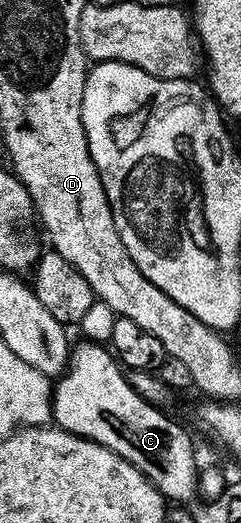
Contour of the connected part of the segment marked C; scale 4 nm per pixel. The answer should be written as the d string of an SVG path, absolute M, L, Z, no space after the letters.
M81 340L81 345L71 350L70 368L55 382L52 395L52 421L59 428L79 437L89 437L94 443L122 455L146 475L148 482L172 503L188 503L198 489L198 464L192 457L180 457L192 449L192 437L176 421L171 421L163 408L151 405L130 387L125 370L114 360L113 354L103 344Z

